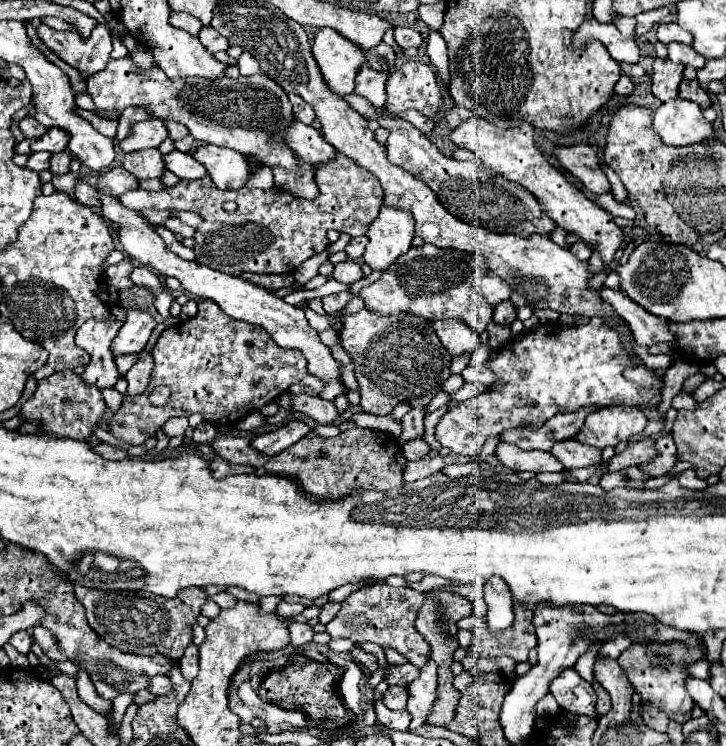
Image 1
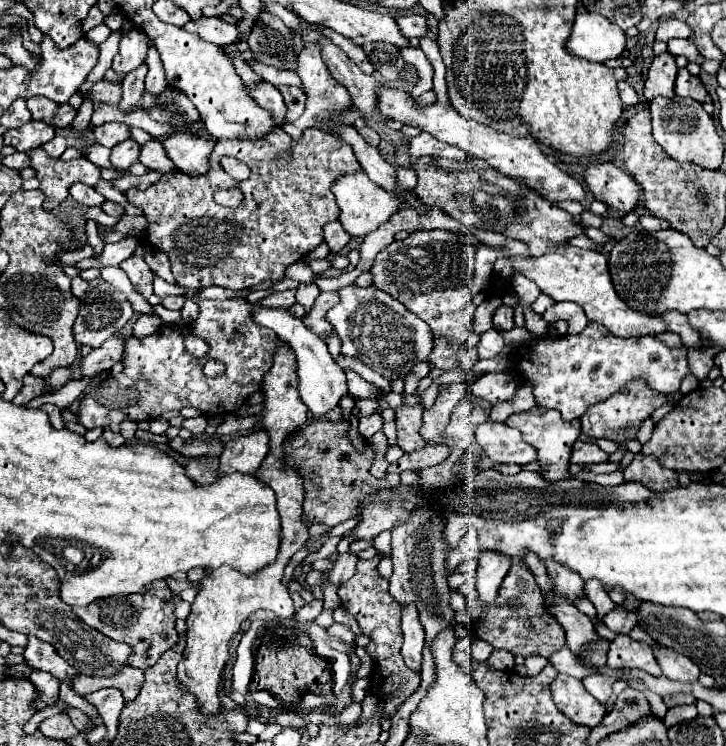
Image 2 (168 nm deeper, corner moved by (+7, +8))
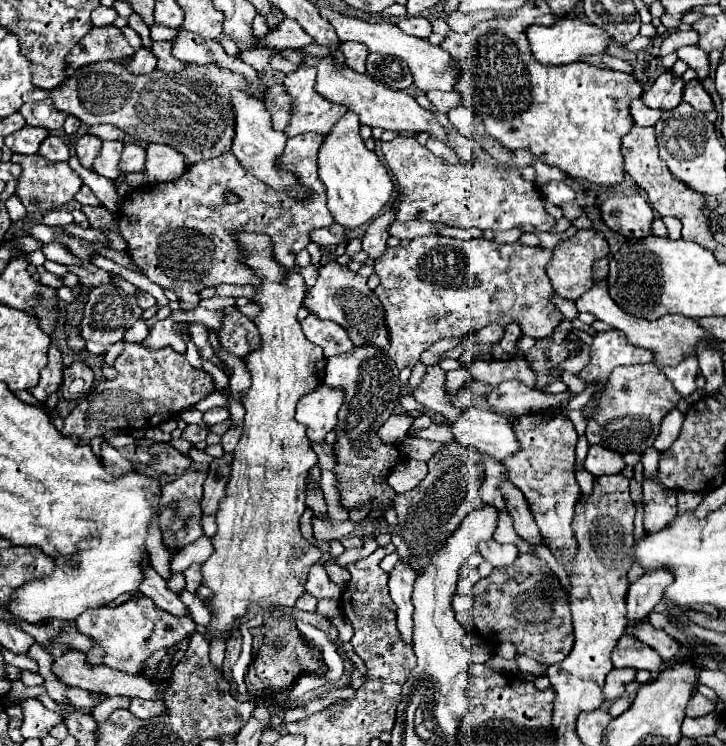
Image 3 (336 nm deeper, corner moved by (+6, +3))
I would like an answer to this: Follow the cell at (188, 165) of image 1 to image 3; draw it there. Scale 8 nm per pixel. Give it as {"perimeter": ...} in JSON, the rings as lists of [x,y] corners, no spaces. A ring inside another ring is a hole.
{"perimeter":[[[124,144],[120,170],[122,170],[122,174],[144,172],[144,148],[136,146],[136,144]]]}

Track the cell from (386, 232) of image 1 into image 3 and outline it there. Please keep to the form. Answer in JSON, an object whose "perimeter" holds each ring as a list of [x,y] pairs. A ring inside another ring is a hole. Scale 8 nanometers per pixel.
{"perimeter":[[[354,112],[344,114],[326,136],[324,146],[318,152],[318,172],[326,186],[328,210],[344,228],[360,228],[370,222],[386,206],[394,192],[394,184],[386,168],[378,156],[364,146],[364,140],[360,138],[360,120]]]}

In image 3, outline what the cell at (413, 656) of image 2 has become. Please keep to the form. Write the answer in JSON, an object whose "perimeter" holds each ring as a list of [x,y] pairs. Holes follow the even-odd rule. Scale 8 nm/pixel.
{"perimeter":[[[398,562],[396,568],[390,572],[390,596],[398,606],[398,630],[402,634],[404,644],[412,644],[412,590],[414,590],[416,572],[406,568],[404,562]]]}

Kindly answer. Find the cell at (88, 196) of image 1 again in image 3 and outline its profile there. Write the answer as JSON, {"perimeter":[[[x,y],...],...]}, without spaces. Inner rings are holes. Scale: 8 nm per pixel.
{"perimeter":[[[82,186],[82,188],[76,192],[76,196],[74,196],[74,198],[76,198],[76,202],[80,202],[82,206],[86,206],[86,204],[88,204],[88,206],[98,206],[98,204],[100,204],[100,202],[98,202],[98,198],[90,192],[90,188],[88,188],[88,186]]]}

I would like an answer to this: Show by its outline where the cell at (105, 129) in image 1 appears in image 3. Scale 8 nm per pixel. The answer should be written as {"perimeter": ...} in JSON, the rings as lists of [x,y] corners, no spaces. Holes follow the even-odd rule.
{"perimeter":[[[26,102],[20,108],[20,114],[24,116],[27,125],[40,126],[48,130],[57,130],[62,128],[64,120],[68,118],[64,112],[58,112],[52,102]]]}

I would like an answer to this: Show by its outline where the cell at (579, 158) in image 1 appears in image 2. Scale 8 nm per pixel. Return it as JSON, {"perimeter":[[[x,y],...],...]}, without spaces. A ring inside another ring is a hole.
{"perimeter":[[[591,163],[585,169],[585,181],[597,201],[603,201],[611,211],[627,215],[639,203],[639,185],[633,177],[613,163]]]}

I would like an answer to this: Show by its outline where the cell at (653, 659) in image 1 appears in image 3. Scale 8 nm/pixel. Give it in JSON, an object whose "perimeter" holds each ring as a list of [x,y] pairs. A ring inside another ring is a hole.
{"perimeter":[[[624,634],[614,652],[612,652],[612,662],[616,668],[634,668],[634,670],[648,670],[652,674],[660,672],[662,660],[660,656],[646,644],[642,644],[638,638]]]}

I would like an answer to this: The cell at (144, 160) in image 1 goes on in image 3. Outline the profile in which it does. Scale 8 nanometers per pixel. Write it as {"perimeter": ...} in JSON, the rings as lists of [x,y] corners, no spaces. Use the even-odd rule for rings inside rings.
{"perimeter":[[[104,142],[98,158],[94,160],[94,170],[100,176],[116,180],[120,176],[120,154],[124,150],[122,142]]]}

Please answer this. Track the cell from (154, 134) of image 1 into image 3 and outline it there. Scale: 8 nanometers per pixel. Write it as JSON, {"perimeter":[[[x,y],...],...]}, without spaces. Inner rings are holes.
{"perimeter":[[[84,134],[80,140],[78,140],[78,146],[76,146],[76,156],[80,158],[80,164],[84,168],[92,170],[92,164],[94,158],[100,152],[102,146],[102,140],[98,136],[92,136],[92,134]]]}

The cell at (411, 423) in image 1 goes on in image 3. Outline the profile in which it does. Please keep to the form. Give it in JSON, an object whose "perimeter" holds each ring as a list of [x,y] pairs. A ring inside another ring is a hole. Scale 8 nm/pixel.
{"perimeter":[[[424,236],[412,240],[408,246],[386,248],[386,252],[376,258],[374,272],[380,278],[374,294],[384,304],[386,324],[390,330],[388,356],[396,362],[398,370],[414,368],[420,362],[420,354],[428,350],[434,342],[442,338],[462,338],[474,334],[490,322],[518,322],[522,332],[532,338],[544,338],[554,332],[554,328],[564,320],[564,316],[550,302],[552,284],[546,276],[546,264],[550,252],[520,246],[518,242],[500,244],[494,240],[456,240],[450,236]]]}

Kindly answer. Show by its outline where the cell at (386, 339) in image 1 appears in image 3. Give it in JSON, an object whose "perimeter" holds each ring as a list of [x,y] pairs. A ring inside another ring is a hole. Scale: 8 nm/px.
{"perimeter":[[[328,262],[320,268],[316,284],[308,290],[304,298],[304,306],[322,320],[332,320],[340,324],[352,338],[354,346],[376,346],[386,352],[390,346],[390,338],[388,328],[384,326],[384,306],[380,306],[376,294],[366,286],[366,280],[372,272],[372,266],[362,266],[358,272],[352,272],[338,262]]]}

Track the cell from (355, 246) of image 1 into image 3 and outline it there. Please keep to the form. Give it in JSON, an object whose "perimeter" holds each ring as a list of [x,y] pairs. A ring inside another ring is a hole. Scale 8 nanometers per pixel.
{"perimeter":[[[332,224],[330,228],[322,228],[322,230],[312,232],[312,242],[316,242],[324,250],[330,250],[330,248],[338,246],[340,242],[346,242],[346,234],[340,224]]]}

